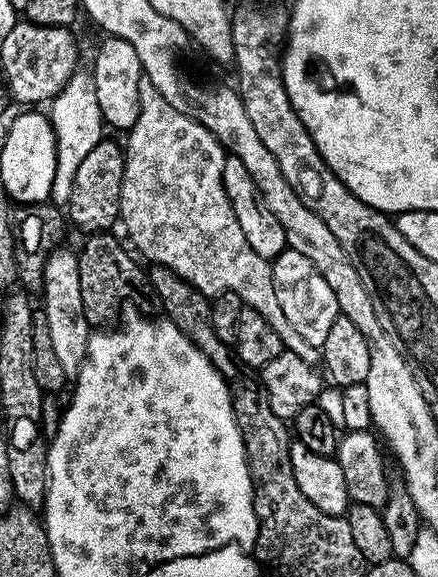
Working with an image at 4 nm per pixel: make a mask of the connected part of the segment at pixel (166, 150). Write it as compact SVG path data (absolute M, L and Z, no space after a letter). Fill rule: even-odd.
M145 76L140 80L138 103L140 112L136 116L136 124L128 132L127 138L130 139L124 142L126 171L120 188L118 209L121 225L126 225L126 234L130 237L129 245L143 259L146 257L150 264L172 271L192 289L200 291L211 300L217 294L229 290L236 292L243 307L260 312L260 316L264 316L264 320L268 320L268 324L276 328L276 336L280 336L285 349L296 352L296 356L300 356L305 362L317 363L320 358L319 347L308 344L308 340L303 340L300 332L296 332L296 328L288 324L288 316L284 316L280 300L276 300L273 265L261 258L244 237L244 228L240 228L240 220L236 220L236 212L222 186L219 167L210 166L206 170L206 130L196 120L184 116L184 112L176 112L176 108L172 108L172 104L168 104L168 100L160 96L156 84L152 84L152 80Z

